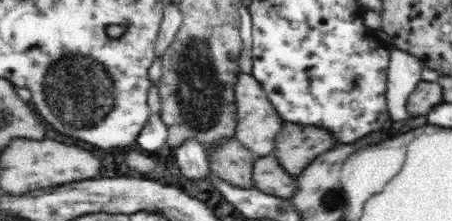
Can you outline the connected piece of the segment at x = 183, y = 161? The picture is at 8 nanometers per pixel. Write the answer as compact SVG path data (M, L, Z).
M187 140L174 150L176 163L180 168L181 177L190 180L203 180L213 173L210 169L208 154L200 147L197 140Z

